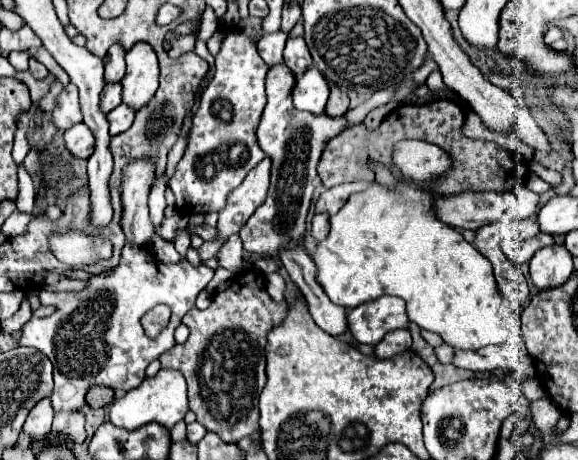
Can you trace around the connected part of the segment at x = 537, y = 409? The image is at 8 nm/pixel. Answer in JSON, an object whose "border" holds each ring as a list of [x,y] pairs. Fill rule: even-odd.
{"border":[[[542,398],[542,400],[536,400],[530,404],[530,414],[532,414],[532,422],[534,426],[540,430],[542,434],[542,440],[548,442],[552,440],[556,434],[554,434],[554,426],[556,426],[556,420],[562,416],[560,410],[556,410],[556,406],[552,406],[550,398]]]}

